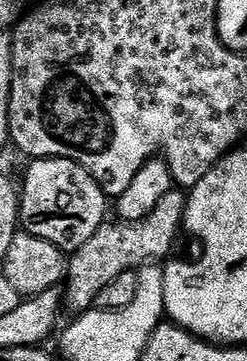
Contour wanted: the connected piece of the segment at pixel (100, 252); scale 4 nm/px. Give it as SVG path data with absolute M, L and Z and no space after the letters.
M173 189L161 197L157 209L149 213L149 217L138 219L132 223L126 221L104 221L77 249L67 264L67 278L65 280L65 303L72 307L75 313L92 310L97 301L97 293L109 285L109 281L116 279L120 273L126 271L138 271L140 267L146 267L152 261L163 261L167 254L175 247L175 238L183 227L183 214L187 208L187 195L182 190Z

